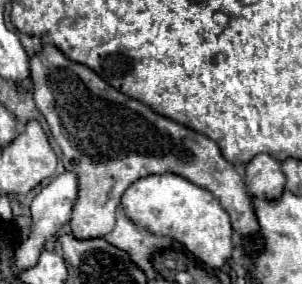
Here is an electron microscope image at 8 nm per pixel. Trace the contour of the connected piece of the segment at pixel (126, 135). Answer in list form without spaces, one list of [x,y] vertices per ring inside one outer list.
[[[44,46],[42,52],[30,60],[30,78],[34,104],[44,114],[52,136],[62,148],[64,168],[78,176],[78,198],[70,218],[70,234],[74,238],[88,240],[110,234],[126,188],[142,176],[172,172],[210,190],[220,200],[230,214],[232,228],[240,236],[246,254],[264,248],[254,202],[246,184],[234,166],[224,160],[216,142],[212,142],[210,160],[210,138],[118,92],[90,68],[68,60],[56,46]]]

